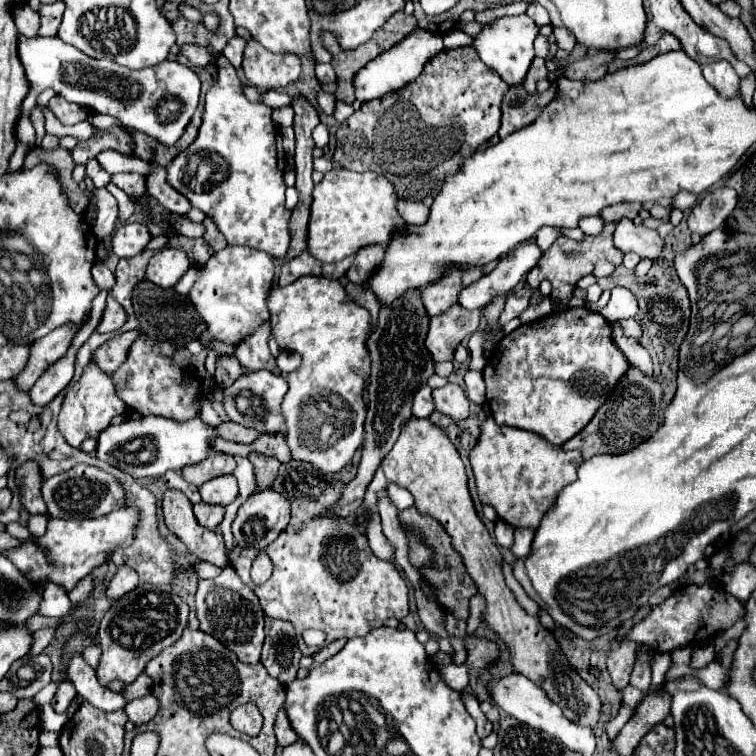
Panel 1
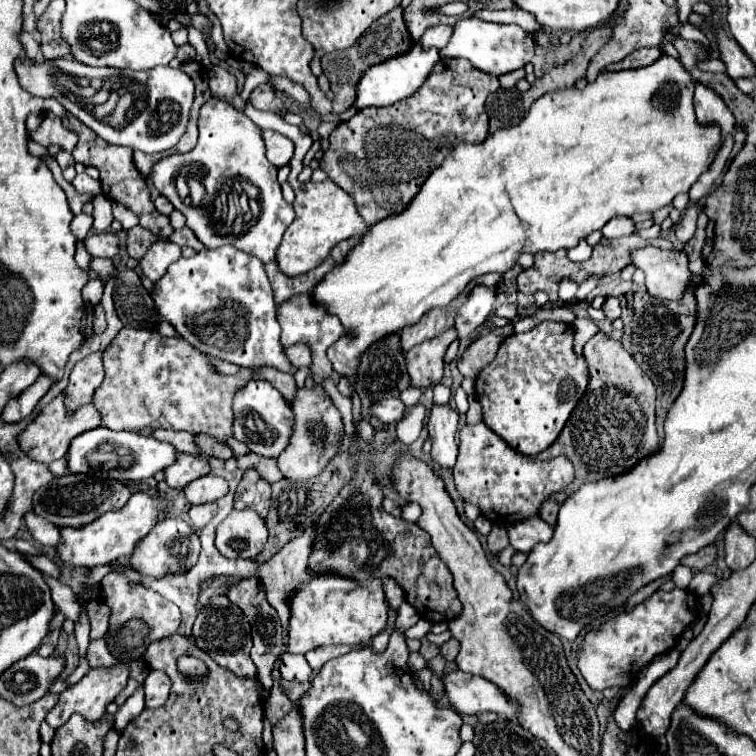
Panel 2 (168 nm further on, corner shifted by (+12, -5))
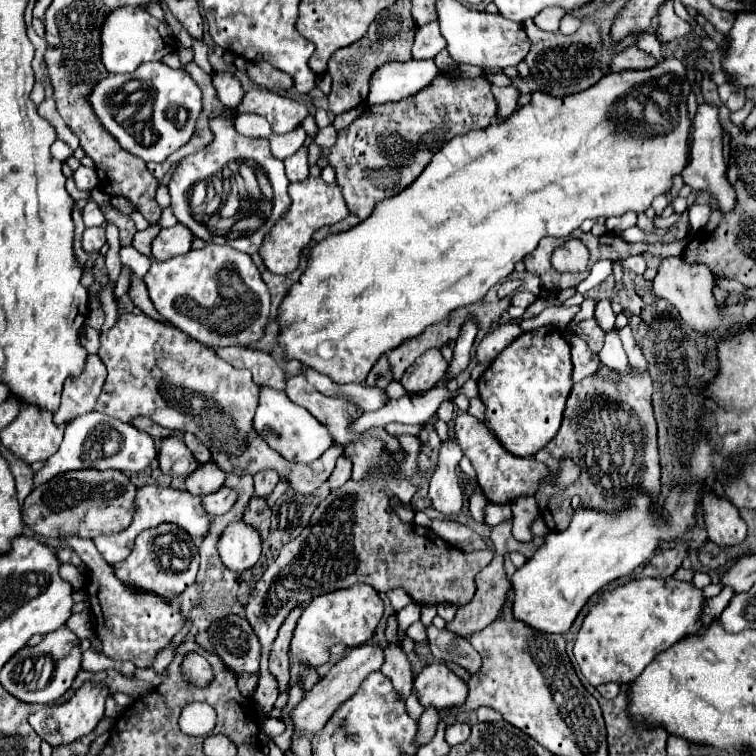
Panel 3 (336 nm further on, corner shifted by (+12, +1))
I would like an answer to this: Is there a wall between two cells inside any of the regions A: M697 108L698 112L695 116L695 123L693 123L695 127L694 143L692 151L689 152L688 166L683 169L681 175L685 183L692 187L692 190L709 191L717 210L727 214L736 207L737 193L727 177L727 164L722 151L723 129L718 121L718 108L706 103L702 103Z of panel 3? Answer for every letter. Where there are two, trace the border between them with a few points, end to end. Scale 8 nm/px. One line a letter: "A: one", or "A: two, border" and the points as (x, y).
A: one

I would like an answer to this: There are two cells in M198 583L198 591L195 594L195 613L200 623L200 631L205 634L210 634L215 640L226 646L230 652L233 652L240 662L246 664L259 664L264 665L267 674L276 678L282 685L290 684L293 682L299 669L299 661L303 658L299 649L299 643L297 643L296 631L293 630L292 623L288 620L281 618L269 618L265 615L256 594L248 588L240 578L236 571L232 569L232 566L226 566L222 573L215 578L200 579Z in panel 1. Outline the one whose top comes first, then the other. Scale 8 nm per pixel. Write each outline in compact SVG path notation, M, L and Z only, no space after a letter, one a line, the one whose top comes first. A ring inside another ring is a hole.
M226 566L215 578L199 581L195 594L199 630L226 646L240 662L261 663L261 651L265 642L265 612L256 594L240 581L232 566Z
M265 615L265 642L261 651L261 663L264 665L267 674L276 678L282 685L293 682L299 669L299 661L303 658L297 643L296 631L292 623L281 618L269 618Z

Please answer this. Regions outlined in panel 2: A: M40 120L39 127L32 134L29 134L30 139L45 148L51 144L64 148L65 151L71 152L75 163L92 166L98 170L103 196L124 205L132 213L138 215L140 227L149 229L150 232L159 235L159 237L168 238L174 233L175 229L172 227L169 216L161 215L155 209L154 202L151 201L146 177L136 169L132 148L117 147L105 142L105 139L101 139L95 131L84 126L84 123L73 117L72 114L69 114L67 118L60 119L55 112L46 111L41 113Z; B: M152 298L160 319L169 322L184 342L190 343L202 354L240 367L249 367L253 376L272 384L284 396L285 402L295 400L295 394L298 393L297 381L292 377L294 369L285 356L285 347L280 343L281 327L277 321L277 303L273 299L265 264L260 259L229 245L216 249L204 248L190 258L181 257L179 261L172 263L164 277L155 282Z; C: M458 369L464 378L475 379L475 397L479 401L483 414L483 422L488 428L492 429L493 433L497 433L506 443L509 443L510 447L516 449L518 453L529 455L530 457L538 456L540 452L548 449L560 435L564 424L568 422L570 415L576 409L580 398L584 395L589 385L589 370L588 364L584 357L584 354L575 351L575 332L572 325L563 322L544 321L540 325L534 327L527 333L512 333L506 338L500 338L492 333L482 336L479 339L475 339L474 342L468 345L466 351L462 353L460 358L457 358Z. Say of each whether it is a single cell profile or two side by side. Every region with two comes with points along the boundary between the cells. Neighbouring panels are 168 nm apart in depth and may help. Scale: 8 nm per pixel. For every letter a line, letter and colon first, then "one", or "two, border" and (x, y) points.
A: two, border (63, 119), (63, 124), (76, 134), (76, 143), (71, 151)
B: two, border (250, 368), (259, 365), (271, 365), (279, 370), (291, 373)
C: two, border (503, 338), (492, 360), (475, 378)

